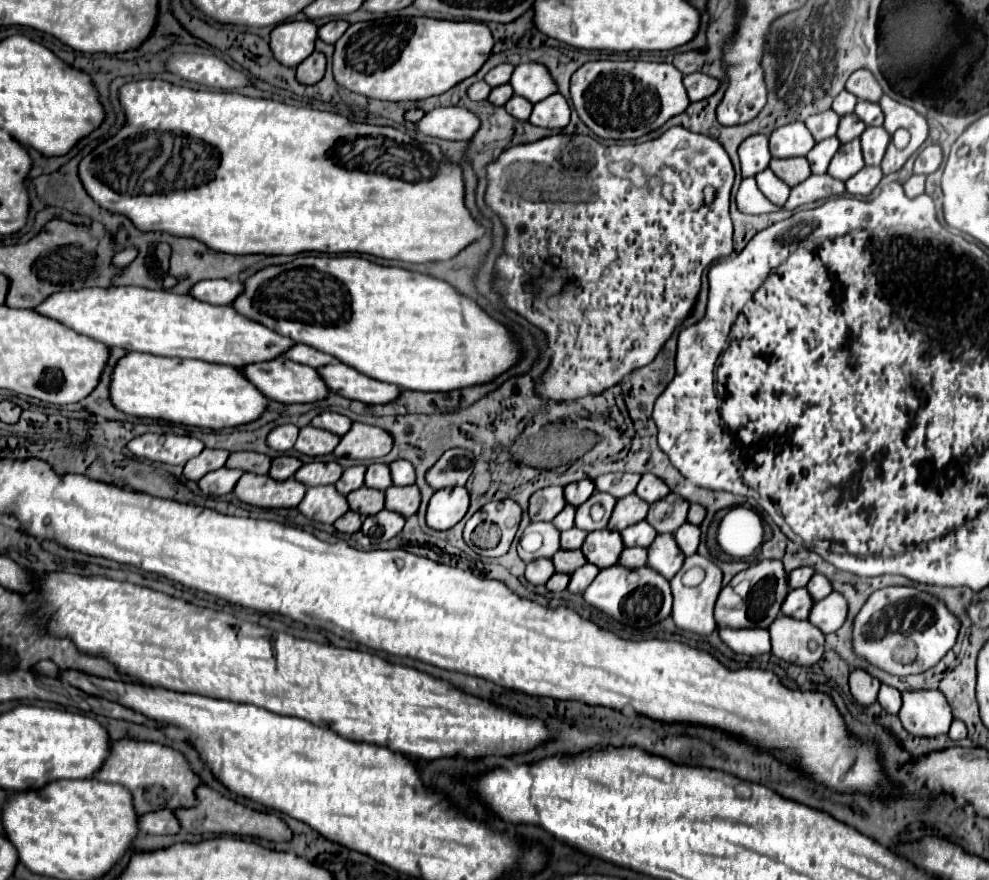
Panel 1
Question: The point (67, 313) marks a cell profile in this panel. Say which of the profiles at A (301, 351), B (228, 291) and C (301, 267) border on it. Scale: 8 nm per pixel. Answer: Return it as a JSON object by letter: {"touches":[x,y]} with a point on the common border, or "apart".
{"A":{"touches":[289,349]},"B":{"touches":[208,302]},"C":{"touches":[263,324]}}

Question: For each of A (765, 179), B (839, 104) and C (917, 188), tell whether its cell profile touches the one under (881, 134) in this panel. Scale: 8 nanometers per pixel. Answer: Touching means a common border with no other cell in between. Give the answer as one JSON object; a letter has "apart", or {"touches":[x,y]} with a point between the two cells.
{"A":"apart","B":"apart","C":"apart"}

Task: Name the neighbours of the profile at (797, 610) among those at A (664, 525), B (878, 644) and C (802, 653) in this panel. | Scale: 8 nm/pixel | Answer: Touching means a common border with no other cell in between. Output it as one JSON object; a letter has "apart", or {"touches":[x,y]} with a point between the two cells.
{"A":"apart","B":"apart","C":{"touches":[793,617]}}

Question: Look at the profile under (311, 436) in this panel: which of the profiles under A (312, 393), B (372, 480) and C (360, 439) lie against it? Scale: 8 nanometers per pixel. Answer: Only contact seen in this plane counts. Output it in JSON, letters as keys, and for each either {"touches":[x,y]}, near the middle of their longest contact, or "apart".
{"A":"apart","B":"apart","C":{"touches":[337,445]}}

